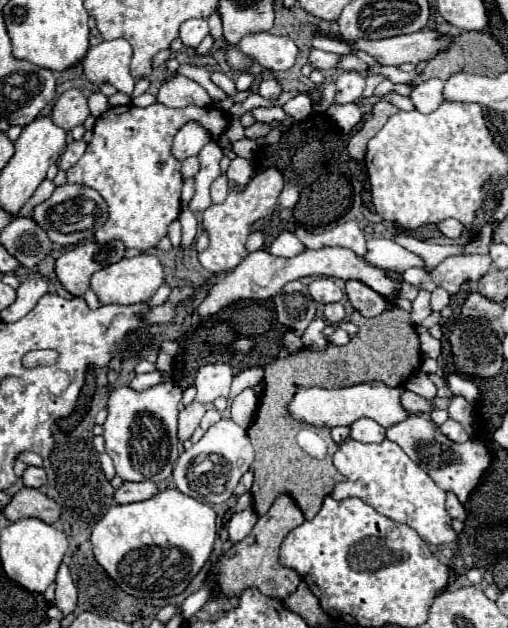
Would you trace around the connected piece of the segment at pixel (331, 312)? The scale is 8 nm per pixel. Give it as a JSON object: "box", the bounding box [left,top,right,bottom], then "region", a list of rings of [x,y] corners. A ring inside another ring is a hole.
{"box":[324,303,346,325],"region":[[[328,303],[328,305],[324,305],[324,317],[326,317],[326,321],[336,325],[336,323],[344,321],[346,311],[344,311],[342,303]]]}

